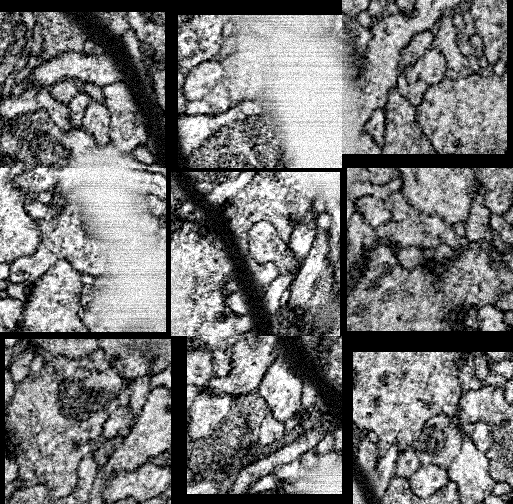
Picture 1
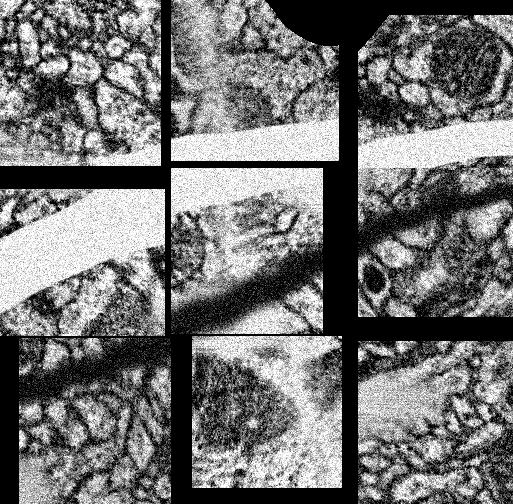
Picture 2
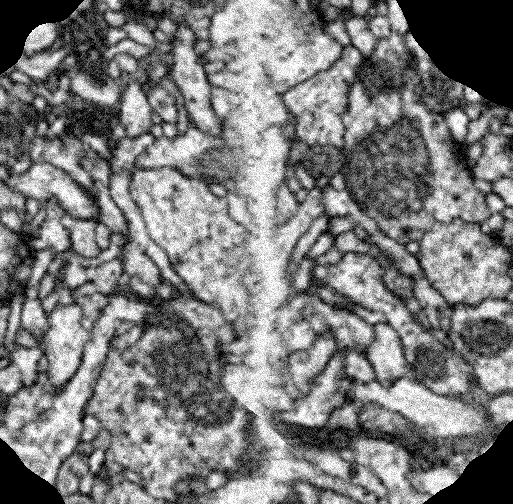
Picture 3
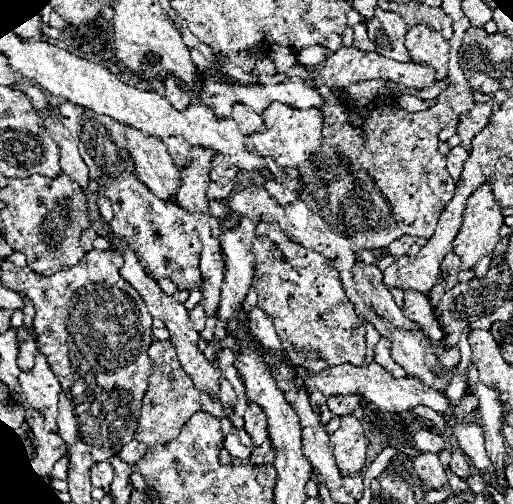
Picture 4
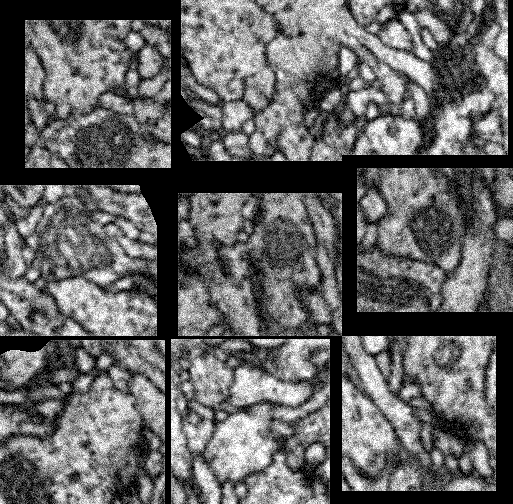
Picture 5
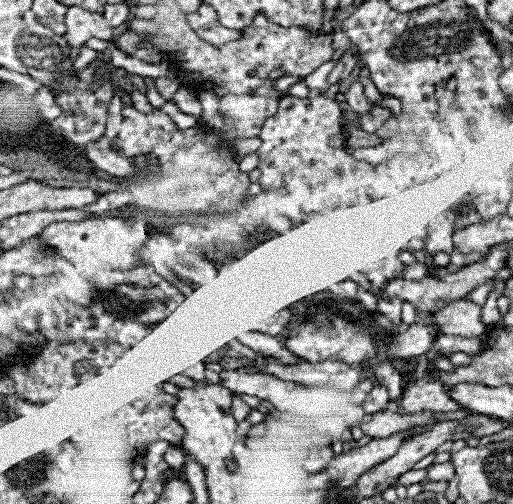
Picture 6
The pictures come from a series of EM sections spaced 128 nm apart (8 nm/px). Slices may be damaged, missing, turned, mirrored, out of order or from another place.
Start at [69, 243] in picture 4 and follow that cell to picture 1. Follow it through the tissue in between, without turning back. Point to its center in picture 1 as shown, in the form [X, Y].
[53, 307]

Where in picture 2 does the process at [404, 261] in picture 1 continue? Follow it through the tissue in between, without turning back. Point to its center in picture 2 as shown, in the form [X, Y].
[165, 490]

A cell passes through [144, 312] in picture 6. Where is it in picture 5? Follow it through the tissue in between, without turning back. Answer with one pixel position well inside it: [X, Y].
[410, 390]

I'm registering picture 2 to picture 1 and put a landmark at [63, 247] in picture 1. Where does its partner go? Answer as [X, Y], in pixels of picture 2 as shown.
[282, 90]

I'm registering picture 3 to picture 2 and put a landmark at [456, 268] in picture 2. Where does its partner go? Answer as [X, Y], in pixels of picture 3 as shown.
[413, 435]

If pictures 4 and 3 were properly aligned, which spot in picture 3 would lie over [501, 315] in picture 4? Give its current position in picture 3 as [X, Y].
[26, 270]

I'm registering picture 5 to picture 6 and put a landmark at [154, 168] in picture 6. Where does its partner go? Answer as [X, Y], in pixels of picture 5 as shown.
[423, 214]

